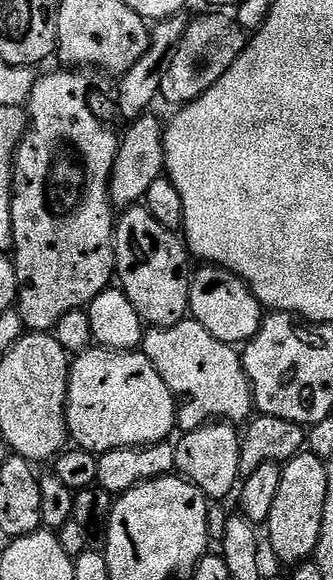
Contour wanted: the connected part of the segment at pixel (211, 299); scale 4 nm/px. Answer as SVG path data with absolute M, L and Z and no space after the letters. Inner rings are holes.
M211 264L199 268L201 270L197 274L195 271L190 284L188 309L191 317L202 324L202 328L206 328L214 340L222 340L228 346L243 347L259 332L266 317L265 307L261 306L246 283L228 270Z

